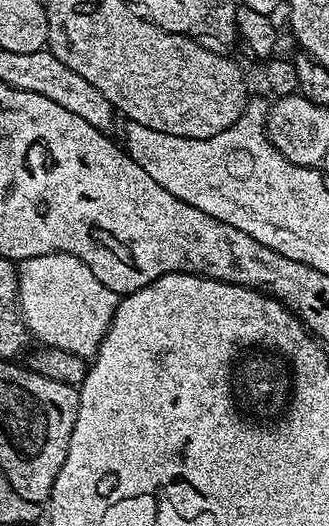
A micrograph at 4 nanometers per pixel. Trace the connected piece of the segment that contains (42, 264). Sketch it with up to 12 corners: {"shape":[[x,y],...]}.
{"shape":[[78,258],[19,261],[18,307],[41,345],[91,357],[117,293]]}

